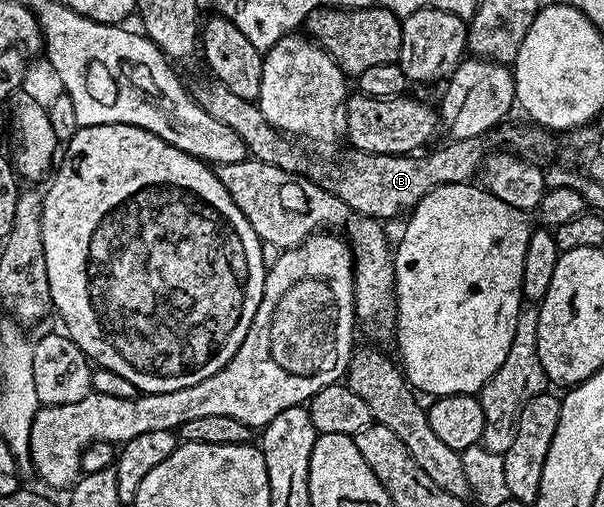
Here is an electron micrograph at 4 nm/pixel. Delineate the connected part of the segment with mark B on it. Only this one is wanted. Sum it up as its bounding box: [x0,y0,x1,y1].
[192,79,487,223]

